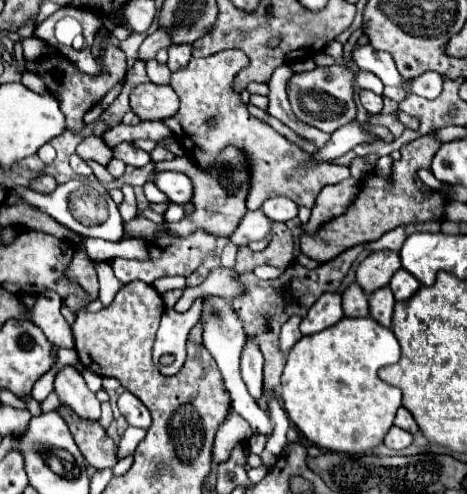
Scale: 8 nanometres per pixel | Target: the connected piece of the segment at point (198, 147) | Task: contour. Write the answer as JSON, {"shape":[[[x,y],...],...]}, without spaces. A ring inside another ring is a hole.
{"shape":[[[238,49],[220,51],[216,55],[202,57],[202,59],[192,57],[184,69],[172,73],[170,87],[180,97],[180,109],[174,117],[166,119],[166,125],[172,129],[174,135],[188,137],[188,139],[180,139],[184,141],[180,145],[190,153],[192,161],[202,171],[212,171],[214,167],[218,167],[218,155],[228,145],[238,147],[242,151],[250,167],[250,189],[246,197],[246,207],[250,211],[260,209],[260,205],[266,199],[278,195],[290,197],[298,205],[312,207],[320,189],[324,185],[332,185],[348,179],[350,169],[336,163],[322,163],[320,167],[302,169],[300,165],[308,159],[308,153],[302,151],[298,145],[290,143],[288,139],[284,139],[270,125],[252,117],[240,93],[232,89],[234,77],[246,65],[248,65],[248,57]],[[208,117],[216,117],[216,125],[212,129],[208,129],[206,125]]]}

